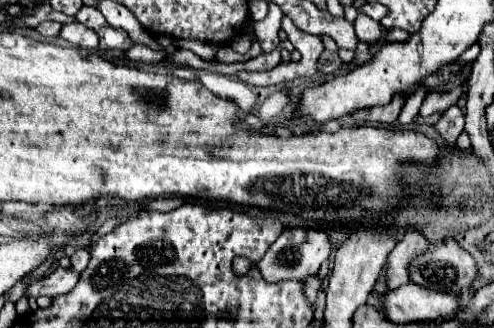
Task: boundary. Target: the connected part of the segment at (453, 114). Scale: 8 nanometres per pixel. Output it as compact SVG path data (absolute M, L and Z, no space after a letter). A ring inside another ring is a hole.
M451 106L449 110L445 110L441 120L435 124L435 130L439 132L447 148L455 148L455 142L463 132L463 110L459 106Z

